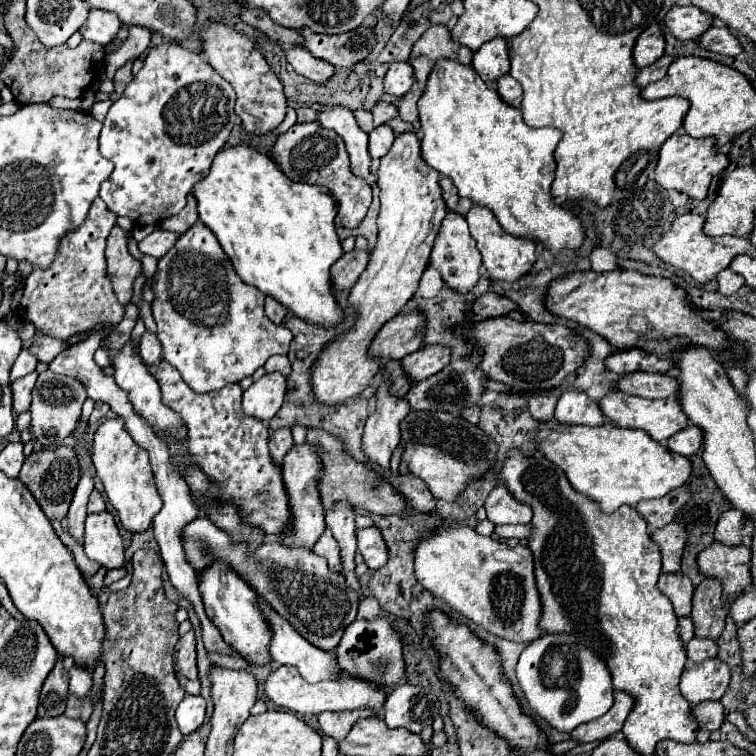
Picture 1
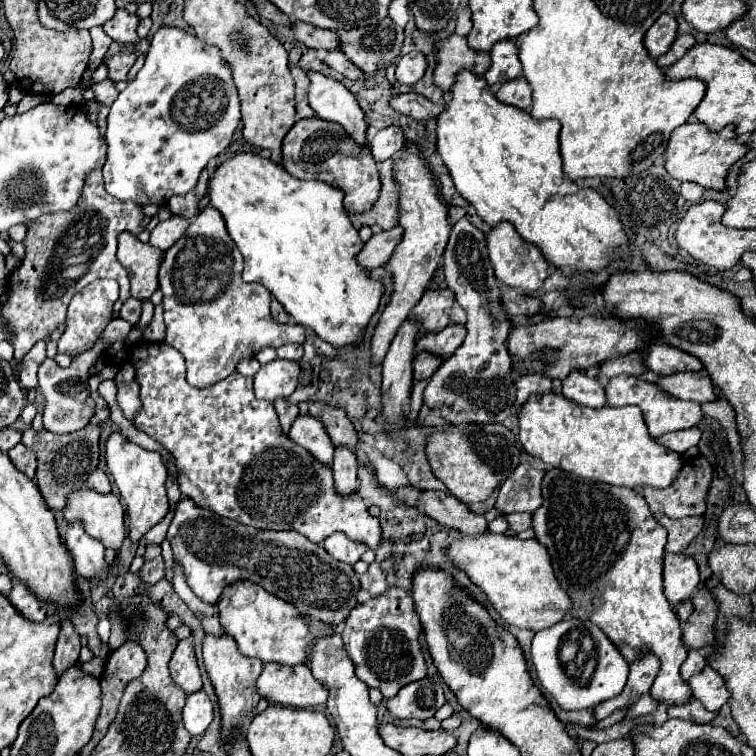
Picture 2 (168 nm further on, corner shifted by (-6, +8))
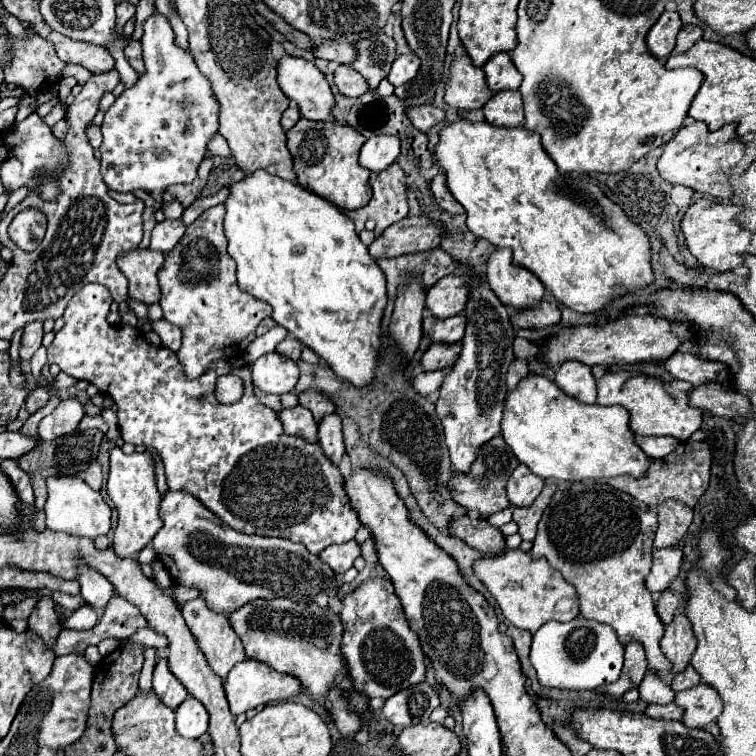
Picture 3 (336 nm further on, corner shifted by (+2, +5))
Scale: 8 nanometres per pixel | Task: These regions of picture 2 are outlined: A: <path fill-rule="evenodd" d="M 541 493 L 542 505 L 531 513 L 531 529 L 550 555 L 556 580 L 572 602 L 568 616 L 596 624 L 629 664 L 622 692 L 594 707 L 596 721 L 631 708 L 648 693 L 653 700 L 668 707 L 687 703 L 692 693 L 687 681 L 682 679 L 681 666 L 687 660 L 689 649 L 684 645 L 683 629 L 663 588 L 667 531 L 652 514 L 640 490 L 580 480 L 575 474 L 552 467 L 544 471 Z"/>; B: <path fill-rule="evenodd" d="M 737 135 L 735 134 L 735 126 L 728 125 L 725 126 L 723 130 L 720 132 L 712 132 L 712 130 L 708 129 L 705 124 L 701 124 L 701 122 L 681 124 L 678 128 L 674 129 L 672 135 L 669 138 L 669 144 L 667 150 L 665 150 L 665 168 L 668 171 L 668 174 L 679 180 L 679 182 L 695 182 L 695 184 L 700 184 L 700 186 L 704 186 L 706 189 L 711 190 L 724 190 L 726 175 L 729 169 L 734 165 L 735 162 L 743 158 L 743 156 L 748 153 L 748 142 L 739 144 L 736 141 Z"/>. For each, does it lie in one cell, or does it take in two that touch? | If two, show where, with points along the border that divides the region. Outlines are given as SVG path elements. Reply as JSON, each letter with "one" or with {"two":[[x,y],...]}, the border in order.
{"A":{"two":[[629,665],[648,652],[657,659],[659,665],[649,687],[649,692]]},"B":"one"}

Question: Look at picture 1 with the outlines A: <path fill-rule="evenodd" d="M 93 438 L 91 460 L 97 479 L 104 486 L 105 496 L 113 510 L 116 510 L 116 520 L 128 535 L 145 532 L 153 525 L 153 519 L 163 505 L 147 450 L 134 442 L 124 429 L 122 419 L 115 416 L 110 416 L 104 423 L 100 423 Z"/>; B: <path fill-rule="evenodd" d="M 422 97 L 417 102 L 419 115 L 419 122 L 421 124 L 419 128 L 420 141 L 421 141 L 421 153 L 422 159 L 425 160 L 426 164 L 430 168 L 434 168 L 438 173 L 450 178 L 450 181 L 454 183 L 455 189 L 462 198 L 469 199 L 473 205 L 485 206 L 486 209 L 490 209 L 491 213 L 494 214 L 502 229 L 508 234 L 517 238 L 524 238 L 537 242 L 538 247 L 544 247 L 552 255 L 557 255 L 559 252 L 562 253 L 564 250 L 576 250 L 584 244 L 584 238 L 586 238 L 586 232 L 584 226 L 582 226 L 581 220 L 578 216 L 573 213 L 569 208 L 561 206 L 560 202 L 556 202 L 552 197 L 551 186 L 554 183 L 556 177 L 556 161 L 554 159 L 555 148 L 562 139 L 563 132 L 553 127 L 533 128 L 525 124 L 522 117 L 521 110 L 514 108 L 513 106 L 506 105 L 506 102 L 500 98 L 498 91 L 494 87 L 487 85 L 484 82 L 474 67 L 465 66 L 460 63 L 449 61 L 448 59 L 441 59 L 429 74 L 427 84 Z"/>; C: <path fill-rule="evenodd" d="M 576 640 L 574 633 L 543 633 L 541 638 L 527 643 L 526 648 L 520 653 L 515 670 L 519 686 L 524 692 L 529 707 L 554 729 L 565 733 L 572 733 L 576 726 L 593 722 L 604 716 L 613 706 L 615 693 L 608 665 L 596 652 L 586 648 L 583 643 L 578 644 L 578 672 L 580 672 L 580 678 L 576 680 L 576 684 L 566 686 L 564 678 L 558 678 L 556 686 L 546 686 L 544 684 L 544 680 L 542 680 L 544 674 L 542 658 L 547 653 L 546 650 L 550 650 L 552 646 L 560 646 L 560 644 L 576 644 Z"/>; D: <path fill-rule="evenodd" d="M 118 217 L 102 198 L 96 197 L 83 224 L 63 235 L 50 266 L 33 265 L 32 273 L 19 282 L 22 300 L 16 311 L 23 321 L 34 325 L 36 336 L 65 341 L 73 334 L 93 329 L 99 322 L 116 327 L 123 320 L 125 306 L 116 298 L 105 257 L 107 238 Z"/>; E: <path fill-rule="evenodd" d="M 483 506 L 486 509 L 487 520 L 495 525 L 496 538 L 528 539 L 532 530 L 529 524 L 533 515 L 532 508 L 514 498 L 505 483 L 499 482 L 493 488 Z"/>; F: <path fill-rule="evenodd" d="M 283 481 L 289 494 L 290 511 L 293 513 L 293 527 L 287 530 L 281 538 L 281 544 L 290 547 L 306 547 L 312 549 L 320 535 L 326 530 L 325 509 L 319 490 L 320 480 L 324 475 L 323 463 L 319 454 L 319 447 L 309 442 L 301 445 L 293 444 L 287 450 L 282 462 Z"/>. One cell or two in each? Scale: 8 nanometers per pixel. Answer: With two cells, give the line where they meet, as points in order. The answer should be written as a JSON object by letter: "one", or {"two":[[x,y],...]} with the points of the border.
{"A":"one","B":"one","C":"one","D":"one","E":{"two":[[528,523],[511,524],[495,525]]},"F":"one"}

